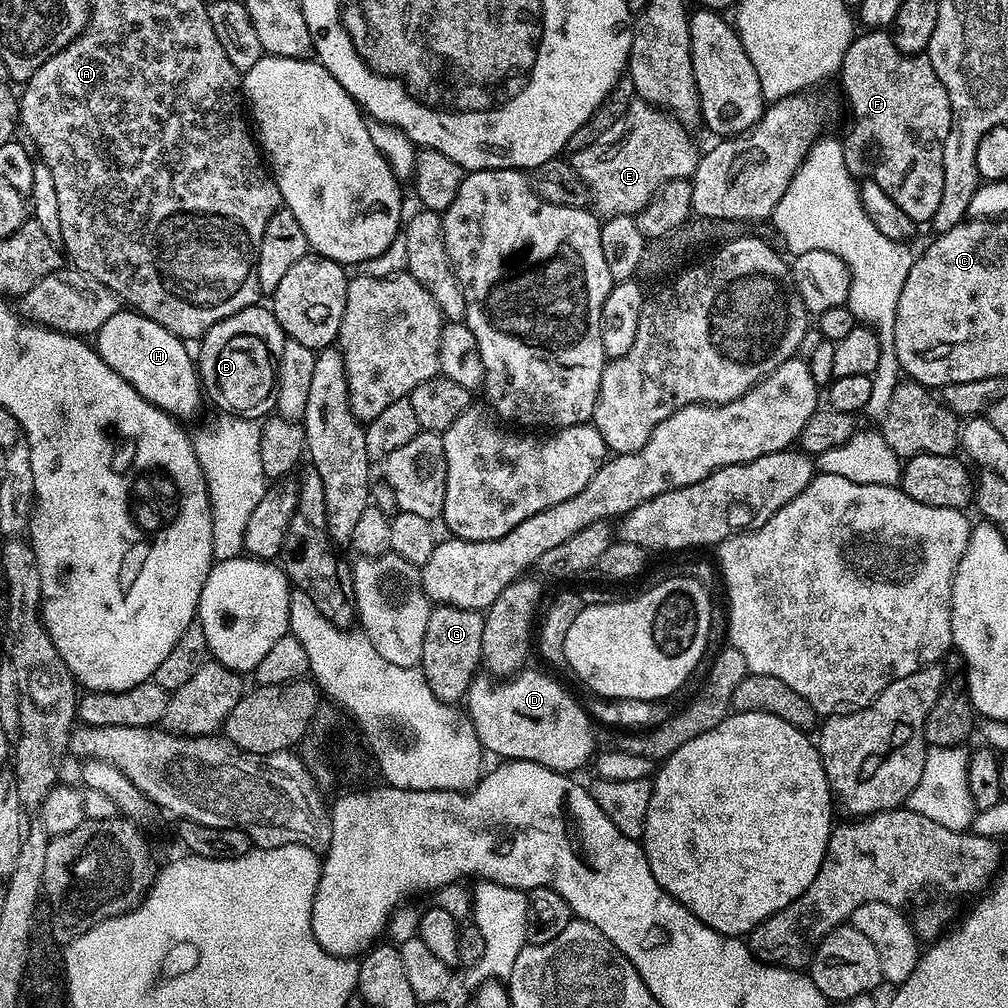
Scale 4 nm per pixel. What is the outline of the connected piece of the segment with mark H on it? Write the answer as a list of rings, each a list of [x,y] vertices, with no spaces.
[[[115,312],[95,333],[94,347],[119,376],[126,378],[126,382],[142,394],[142,398],[169,416],[185,418],[199,410],[202,385],[193,353],[192,356],[188,353],[189,345],[185,341],[158,326],[158,322],[146,318],[141,312]]]

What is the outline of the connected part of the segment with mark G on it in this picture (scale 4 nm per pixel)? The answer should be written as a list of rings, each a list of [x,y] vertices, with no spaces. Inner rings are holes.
[[[449,604],[433,607],[430,622],[426,622],[426,638],[422,641],[422,658],[418,667],[430,690],[434,690],[442,702],[455,705],[467,697],[468,688],[482,664],[483,629],[484,617],[477,609],[455,608]]]

